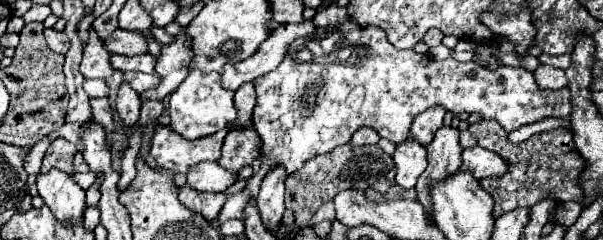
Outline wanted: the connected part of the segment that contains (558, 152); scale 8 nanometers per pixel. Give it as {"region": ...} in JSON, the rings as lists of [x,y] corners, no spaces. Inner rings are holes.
{"region":[[[482,119],[471,124],[470,133],[476,137],[480,147],[502,155],[510,163],[510,171],[502,175],[502,179],[480,181],[482,189],[494,199],[494,219],[518,207],[530,207],[540,197],[554,197],[558,203],[584,201],[582,189],[578,187],[578,171],[582,171],[582,159],[578,159],[578,151],[574,151],[572,135],[566,127],[536,133],[522,143],[510,143],[508,133],[494,120]]]}

